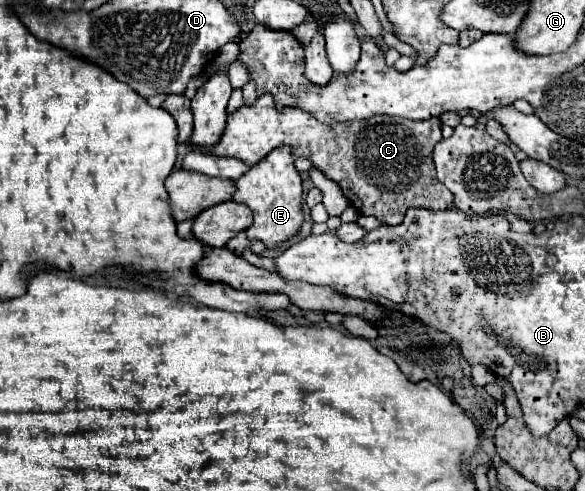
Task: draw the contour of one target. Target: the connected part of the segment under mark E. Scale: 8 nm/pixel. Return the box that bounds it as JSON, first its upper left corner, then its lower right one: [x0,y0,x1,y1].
[234,146,304,250]

